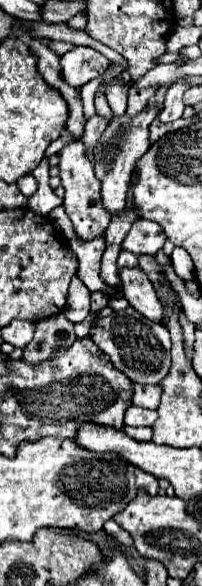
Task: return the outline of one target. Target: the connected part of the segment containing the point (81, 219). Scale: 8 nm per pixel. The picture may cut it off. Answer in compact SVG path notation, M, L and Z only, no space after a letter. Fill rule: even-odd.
M72 142L68 146L64 146L60 150L60 178L62 178L62 186L66 190L64 194L64 208L68 218L74 224L76 236L82 240L90 240L90 238L98 238L104 236L106 226L110 224L110 214L104 210L102 202L100 202L100 182L94 176L94 168L84 152L84 144L82 142Z

